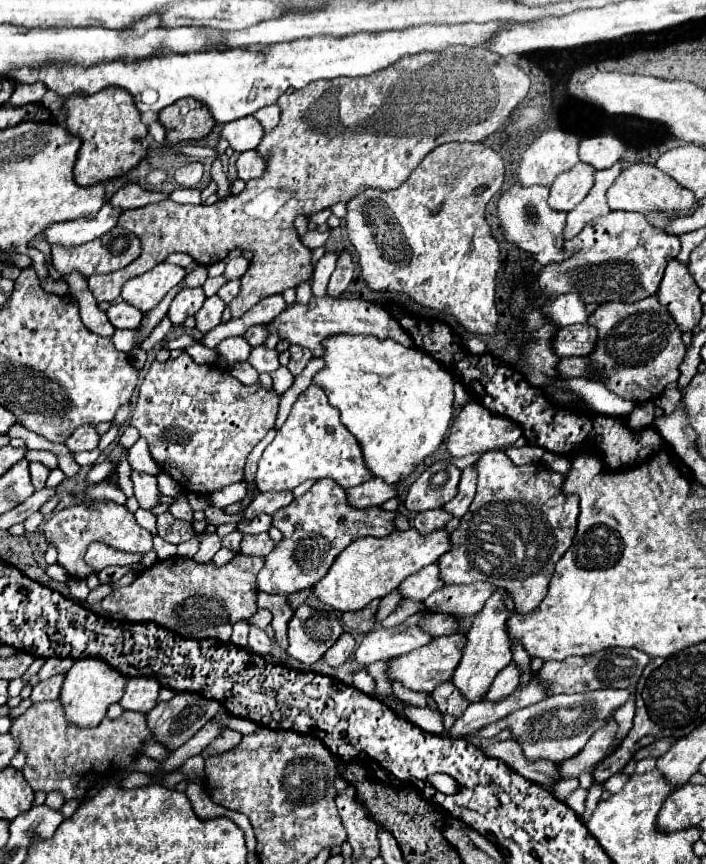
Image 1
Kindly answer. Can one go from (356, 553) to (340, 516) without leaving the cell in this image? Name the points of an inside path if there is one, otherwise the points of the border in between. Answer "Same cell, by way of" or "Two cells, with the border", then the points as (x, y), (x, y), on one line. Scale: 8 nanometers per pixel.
Two cells, with the border (332, 566), (336, 557), (339, 557), (340, 553), (343, 553), (344, 549), (347, 549), (348, 545), (351, 545), (355, 540), (367, 536), (380, 538)

